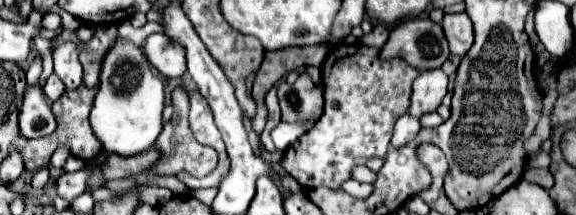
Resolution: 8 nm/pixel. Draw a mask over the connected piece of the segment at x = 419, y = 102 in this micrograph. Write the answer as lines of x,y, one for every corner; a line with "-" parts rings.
441,68
421,72
413,82
413,96
409,114
421,118
427,112
435,112
447,94
447,76

